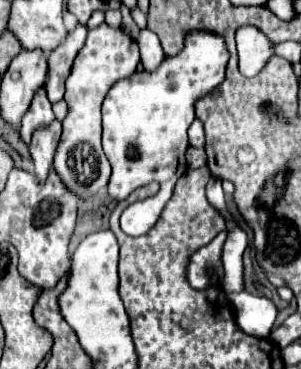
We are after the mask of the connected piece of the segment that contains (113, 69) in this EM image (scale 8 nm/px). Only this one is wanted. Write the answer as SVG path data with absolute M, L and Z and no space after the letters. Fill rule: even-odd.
M105 23L89 31L83 49L77 53L71 75L67 79L65 101L69 105L69 113L65 117L65 129L55 153L55 171L59 173L63 185L67 185L67 189L71 189L71 193L81 199L95 195L101 187L107 185L111 175L111 165L107 163L107 157L101 149L101 103L105 99L105 93L111 89L111 85L115 85L115 81L131 77L137 67L137 43L131 37L123 35L119 29L111 29ZM83 145L89 145L91 149L81 149Z

